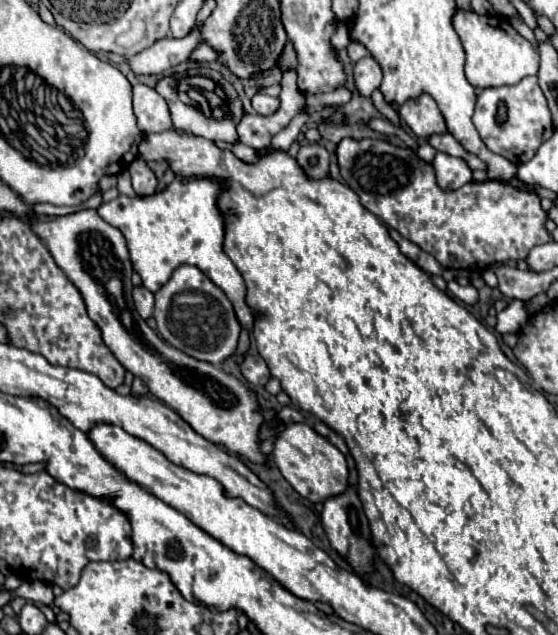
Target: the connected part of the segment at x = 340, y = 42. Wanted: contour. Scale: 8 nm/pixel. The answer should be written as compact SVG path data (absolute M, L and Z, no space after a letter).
M338 24L338 30L336 30L334 38L332 38L334 48L336 48L336 50L342 50L342 48L346 48L346 46L348 46L348 42L350 42L350 36L348 36L346 26L344 26L344 24Z

